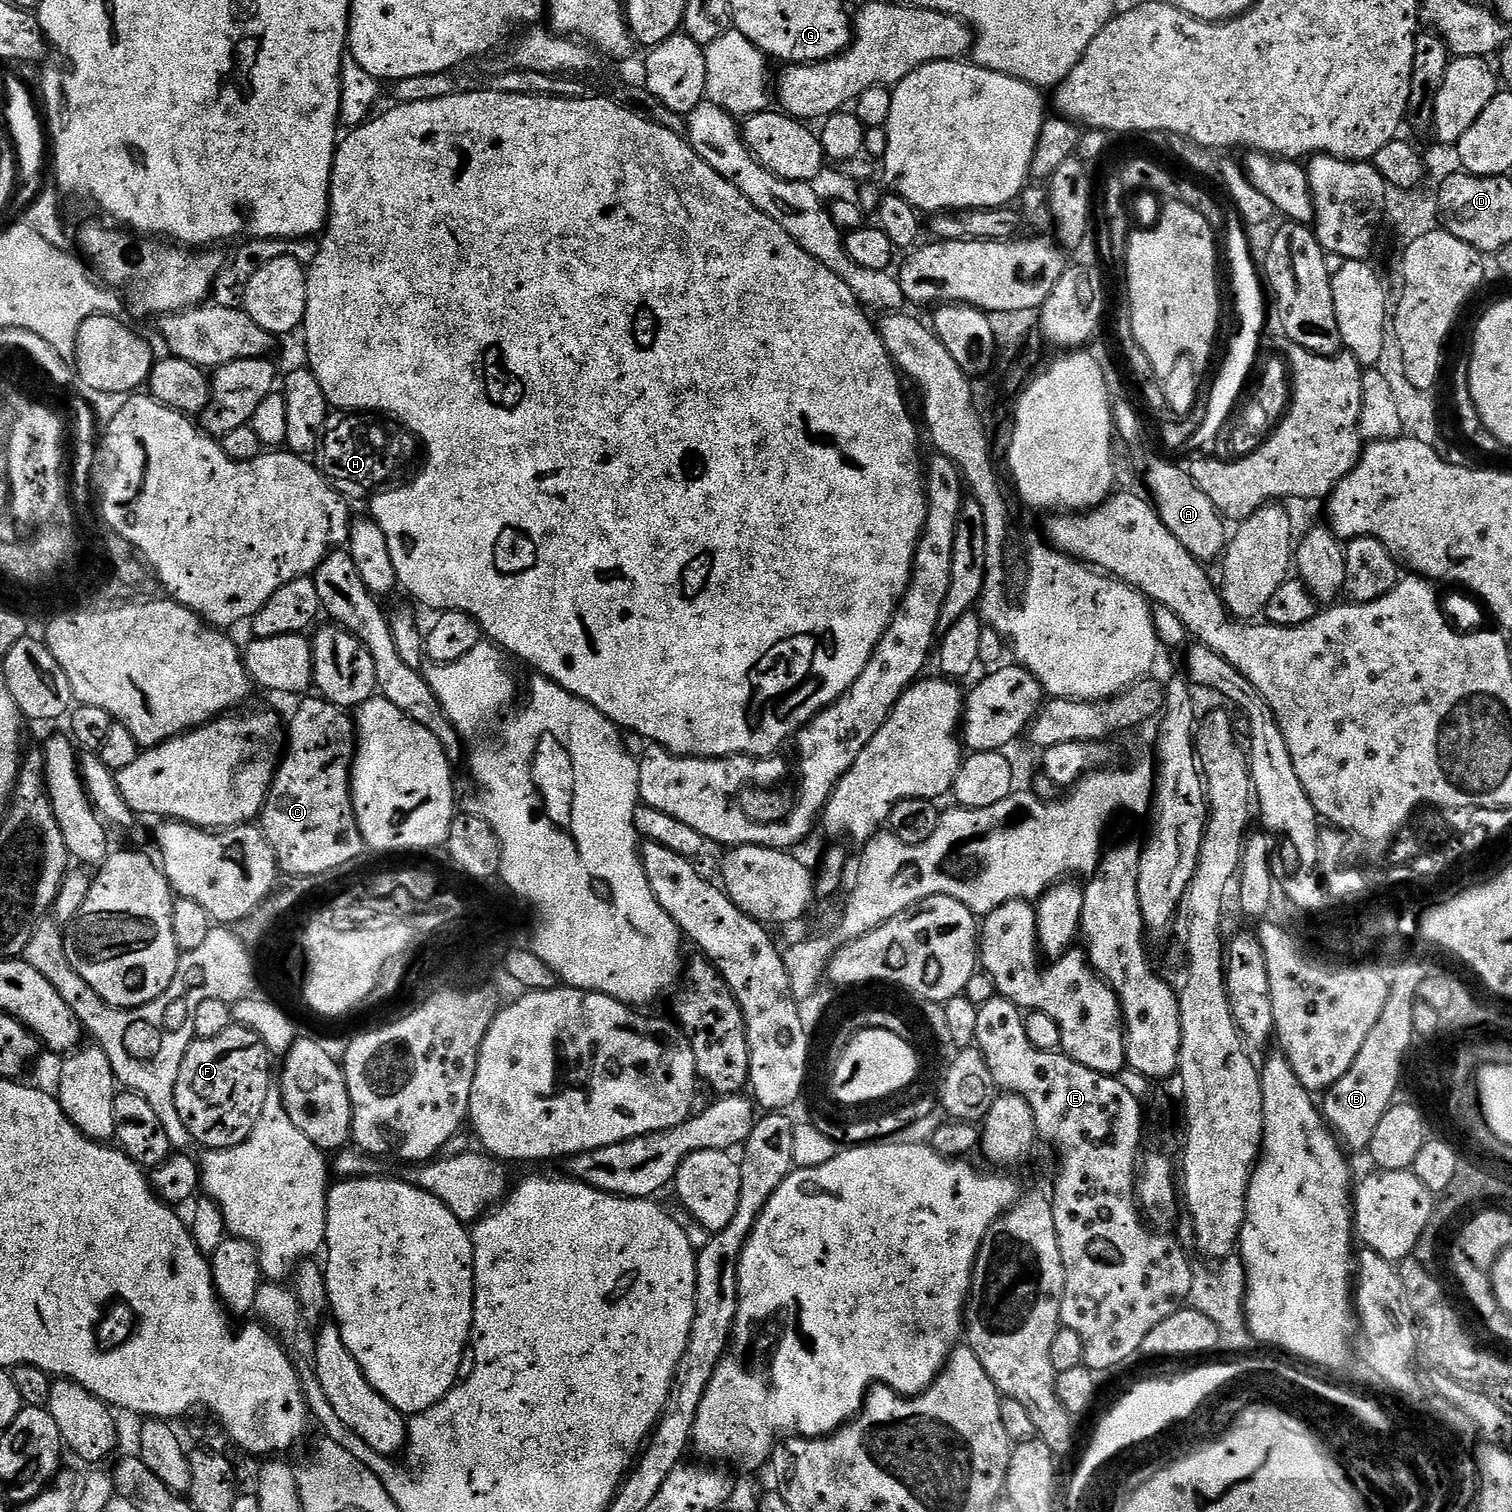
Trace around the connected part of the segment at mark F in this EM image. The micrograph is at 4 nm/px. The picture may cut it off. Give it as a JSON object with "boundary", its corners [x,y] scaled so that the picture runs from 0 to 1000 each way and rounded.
{"boundary":[[[154,679],[147,681],[144,687],[129,687],[123,694],[123,700],[120,700],[120,708],[118,708],[116,716],[116,731],[118,737],[120,737],[120,742],[123,747],[126,747],[128,755],[138,761],[154,759],[164,753],[168,747],[171,739],[173,737],[173,731],[176,731],[176,726],[181,717],[181,706],[177,704],[179,696],[177,692],[164,680]]]}

